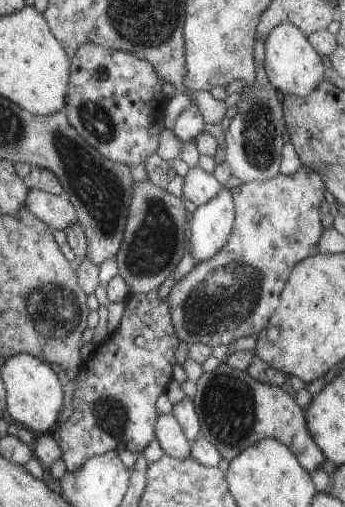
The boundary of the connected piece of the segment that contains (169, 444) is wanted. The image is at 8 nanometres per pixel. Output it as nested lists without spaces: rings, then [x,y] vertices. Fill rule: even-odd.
[[[172,413],[160,415],[156,422],[156,438],[166,455],[176,460],[186,460],[191,456],[190,441]]]

